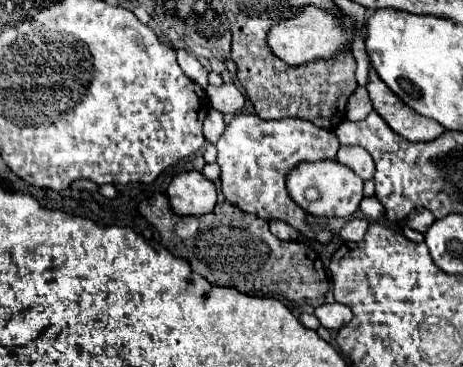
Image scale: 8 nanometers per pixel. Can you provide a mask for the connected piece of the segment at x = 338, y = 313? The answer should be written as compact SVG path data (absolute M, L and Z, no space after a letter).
M323 303L315 309L315 315L321 321L321 325L327 329L341 329L353 317L351 309L341 303Z

